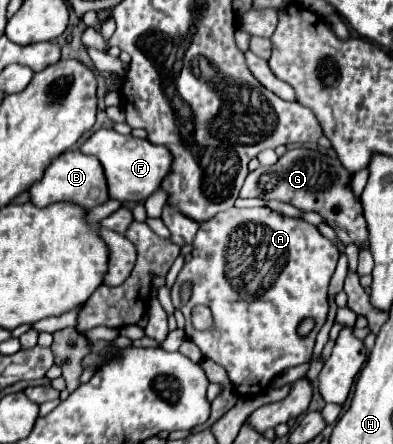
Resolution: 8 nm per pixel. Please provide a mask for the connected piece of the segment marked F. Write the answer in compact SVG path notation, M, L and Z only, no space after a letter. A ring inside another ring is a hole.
M96 130L80 150L84 154L94 154L102 162L108 178L110 198L116 198L122 204L144 202L148 196L160 190L164 176L168 176L168 170L172 170L172 152L168 152L168 148L156 146L150 140L118 134L116 130Z

